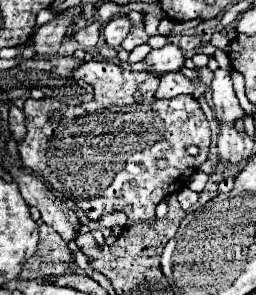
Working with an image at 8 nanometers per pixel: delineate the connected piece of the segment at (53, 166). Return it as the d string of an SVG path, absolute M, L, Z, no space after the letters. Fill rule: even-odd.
M85 62L75 70L75 78L93 86L93 100L81 106L69 106L63 102L51 102L49 96L35 102L33 98L25 100L25 128L27 134L19 142L19 156L21 162L41 174L43 182L65 200L71 200L79 210L87 214L89 220L101 220L103 214L121 210L133 222L151 220L155 216L155 206L167 198L169 194L185 188L189 176L199 168L209 154L209 122L205 120L199 102L191 96L177 96L171 100L155 98L159 76L155 72L133 72L125 70L113 62ZM141 94L141 100L135 98ZM51 112L59 112L61 120L53 124L49 120ZM187 144L197 144L199 154L189 156L185 154ZM163 158L167 162L165 170L157 170L157 160Z

